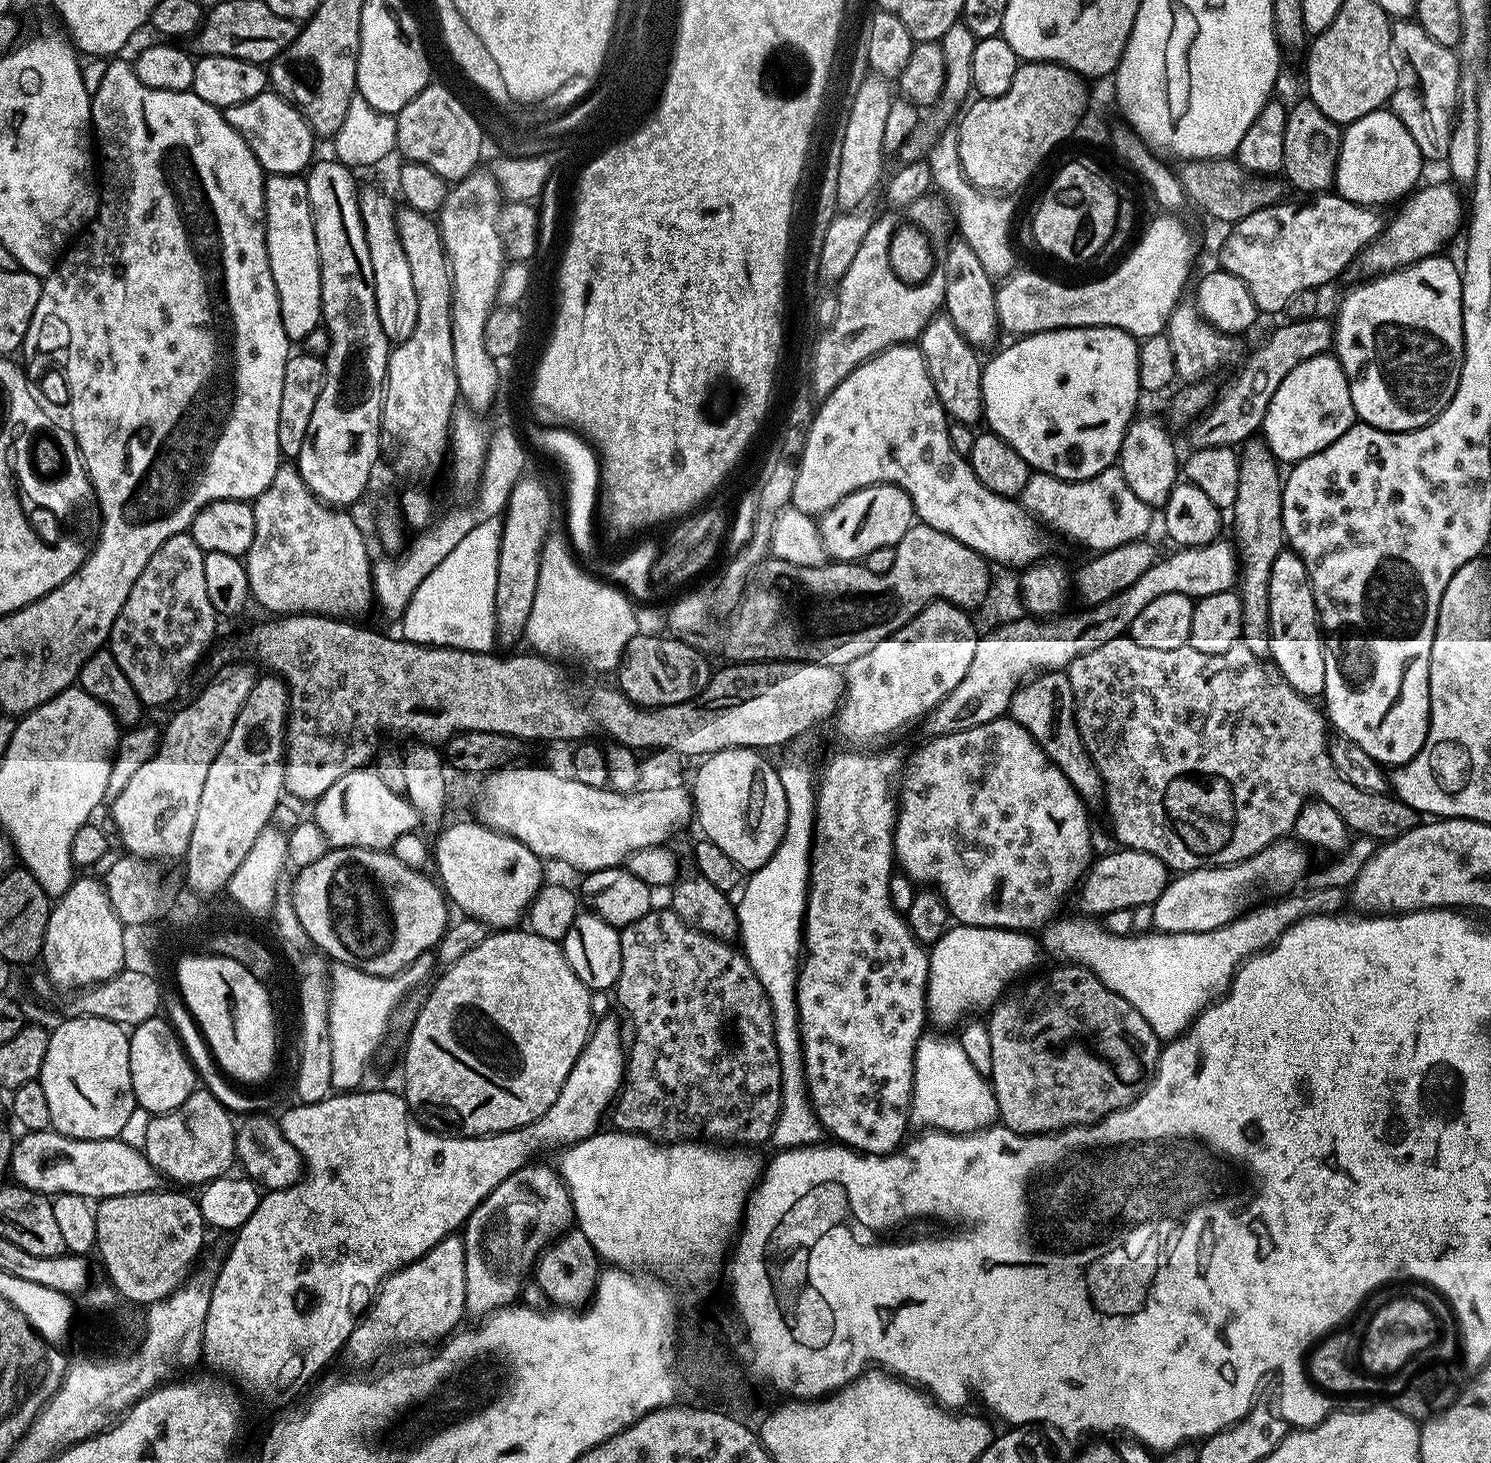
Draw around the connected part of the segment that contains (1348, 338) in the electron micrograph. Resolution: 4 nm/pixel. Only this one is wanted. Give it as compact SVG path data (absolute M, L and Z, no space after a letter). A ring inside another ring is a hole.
M1437 254L1365 279L1345 294L1334 315L1334 355L1346 374L1350 402L1363 423L1387 432L1409 432L1426 426L1454 398L1464 357L1460 274L1457 261Z

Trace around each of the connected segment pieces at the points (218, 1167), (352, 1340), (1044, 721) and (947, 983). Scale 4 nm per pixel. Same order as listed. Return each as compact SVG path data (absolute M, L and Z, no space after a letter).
M207 1090L192 1092L182 1106L153 1115L149 1120L152 1121L144 1128L142 1151L156 1171L167 1179L169 1176L177 1180L180 1186L203 1186L233 1171L237 1163L236 1124L233 1113L224 1108L214 1093Z
M453 1234L448 1236L442 1242L438 1242L438 1246L430 1249L425 1256L418 1258L414 1262L410 1262L404 1268L399 1268L398 1271L392 1272L380 1283L380 1289L376 1291L376 1298L368 1306L367 1312L361 1316L360 1321L356 1323L356 1329L350 1334L346 1345L346 1356L353 1360L356 1364L368 1364L371 1360L376 1360L383 1354L387 1348L392 1348L395 1344L432 1344L443 1341L445 1338L452 1335L461 1327L460 1319L466 1316L466 1250L464 1249L463 1239L459 1235Z
M1067 671L1041 672L1021 684L1012 694L1010 718L1021 724L1036 739L1040 749L1050 758L1050 762L1054 762L1058 770L1066 774L1066 778L1074 786L1074 790L1080 793L1080 799L1085 805L1105 803L1104 779L1078 734L1076 707Z
M967 926L949 927L941 940L937 944L931 945L928 957L929 1021L933 1025L936 1023L940 1027L937 1029L948 1030L951 1024L957 1023L956 1025L959 1025L961 1021L971 1014L980 1014L978 1012L982 1011L983 1008L985 1010L991 1009L1013 982L1019 981L1021 977L1028 974L1023 974L1023 972L1030 971L1035 966L1036 959L1039 956L1042 956L1042 948L1038 943L1037 937L1024 930L1013 930L1010 928L969 928Z

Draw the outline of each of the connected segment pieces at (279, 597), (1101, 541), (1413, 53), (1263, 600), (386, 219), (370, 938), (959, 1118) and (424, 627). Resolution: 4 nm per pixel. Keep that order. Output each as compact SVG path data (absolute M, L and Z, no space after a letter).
M282 466L278 474L274 474L274 482L260 496L256 497L252 504L254 510L254 542L250 542L250 550L247 556L243 557L244 569L250 582L250 596L253 601L257 600L268 614L323 614L337 618L360 618L368 607L373 607L374 591L372 582L373 557L368 557L368 544L364 541L364 536L360 533L360 528L347 515L344 510L337 510L327 504L320 503L320 499L312 495L312 492L302 482L299 467Z
M1116 466L1102 470L1089 480L1059 480L1057 476L1045 472L1033 472L1018 499L1045 529L1053 528L1092 548L1093 553L1145 539L1154 516L1153 509L1142 502L1142 498L1138 498L1130 486L1126 486L1126 478L1122 478Z
M1412 18L1392 20L1390 58L1396 71L1396 89L1390 101L1391 111L1410 130L1410 138L1418 142L1425 161L1443 161L1448 155L1454 113L1458 108L1462 65L1451 48L1434 42L1426 30Z
M1263 438L1244 441L1238 452L1238 498L1230 510L1232 524L1236 527L1234 547L1238 553L1238 595L1240 597L1240 613L1242 614L1243 643L1248 645L1254 654L1261 658L1269 655L1268 651L1268 587L1270 586L1270 566L1279 552L1285 551L1284 527L1282 526L1282 468L1276 455L1268 449Z
M361 187L358 195L366 246L370 250L370 266L374 266L378 322L382 322L382 334L386 334L389 345L395 346L406 342L406 338L414 334L414 322L418 322L418 294L414 294L414 278L410 275L410 262L406 262L406 250L402 250L402 238L398 238L398 208L380 188Z
M332 848L318 862L299 869L292 882L291 901L303 930L325 957L338 964L353 964L358 970L375 976L398 974L423 952L439 945L450 923L449 901L443 888L431 875L398 862L390 850L382 848Z
M925 1034L916 1043L914 1054L914 1082L912 1083L912 1102L910 1120L917 1129L932 1129L938 1132L980 1132L983 1128L991 1128L997 1123L1000 1111L998 1102L992 1093L989 1077L978 1074L973 1063L966 1058L959 1039L948 1037L948 1034Z
M500 516L489 518L474 526L445 560L422 580L402 617L403 639L411 644L427 644L434 648L461 648L471 652L492 652L497 647L494 597L502 528L503 519Z

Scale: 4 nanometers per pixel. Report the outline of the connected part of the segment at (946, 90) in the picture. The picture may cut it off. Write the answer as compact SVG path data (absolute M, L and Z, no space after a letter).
M958 22L946 30L946 34L938 41L942 50L942 59L946 62L946 78L942 82L942 94L938 94L935 102L921 115L918 126L910 138L901 146L898 156L904 162L920 162L925 159L931 152L932 147L936 144L936 139L940 136L943 126L947 120L955 121L961 115L962 109L969 103L973 95L972 79L974 46L977 38L970 34L970 30L963 22Z

